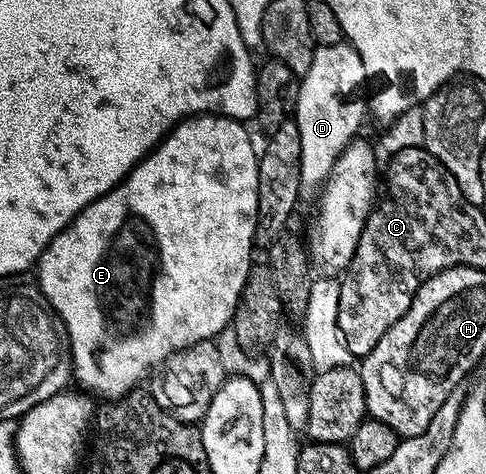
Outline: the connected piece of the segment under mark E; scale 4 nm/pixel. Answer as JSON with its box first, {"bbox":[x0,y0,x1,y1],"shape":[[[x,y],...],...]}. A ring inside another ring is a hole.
{"bbox":[36,115,259,401],"shape":[[[195,115],[191,118],[182,120],[125,179],[122,180],[118,186],[113,187],[107,195],[102,195],[96,201],[92,201],[82,212],[74,218],[71,223],[60,232],[53,241],[46,247],[45,253],[42,258],[38,260],[36,264],[36,272],[38,271],[38,280],[36,280],[37,286],[40,288],[42,298],[48,304],[51,311],[58,316],[61,326],[64,328],[65,338],[68,340],[68,358],[72,364],[72,379],[75,384],[83,392],[89,393],[91,396],[99,397],[103,400],[109,401],[112,399],[118,399],[122,395],[127,395],[129,391],[135,390],[139,386],[138,383],[142,378],[145,380],[147,376],[151,374],[155,369],[161,368],[162,364],[166,362],[172,353],[176,353],[180,349],[185,347],[191,347],[197,343],[205,343],[213,340],[217,337],[222,330],[231,326],[234,318],[234,310],[236,305],[240,301],[240,293],[244,289],[244,281],[248,277],[252,266],[252,260],[250,260],[250,254],[256,251],[256,244],[254,241],[254,234],[256,233],[256,213],[258,212],[258,156],[259,152],[254,151],[254,143],[250,140],[250,135],[245,131],[243,124],[236,119],[228,119],[224,115]]]}

